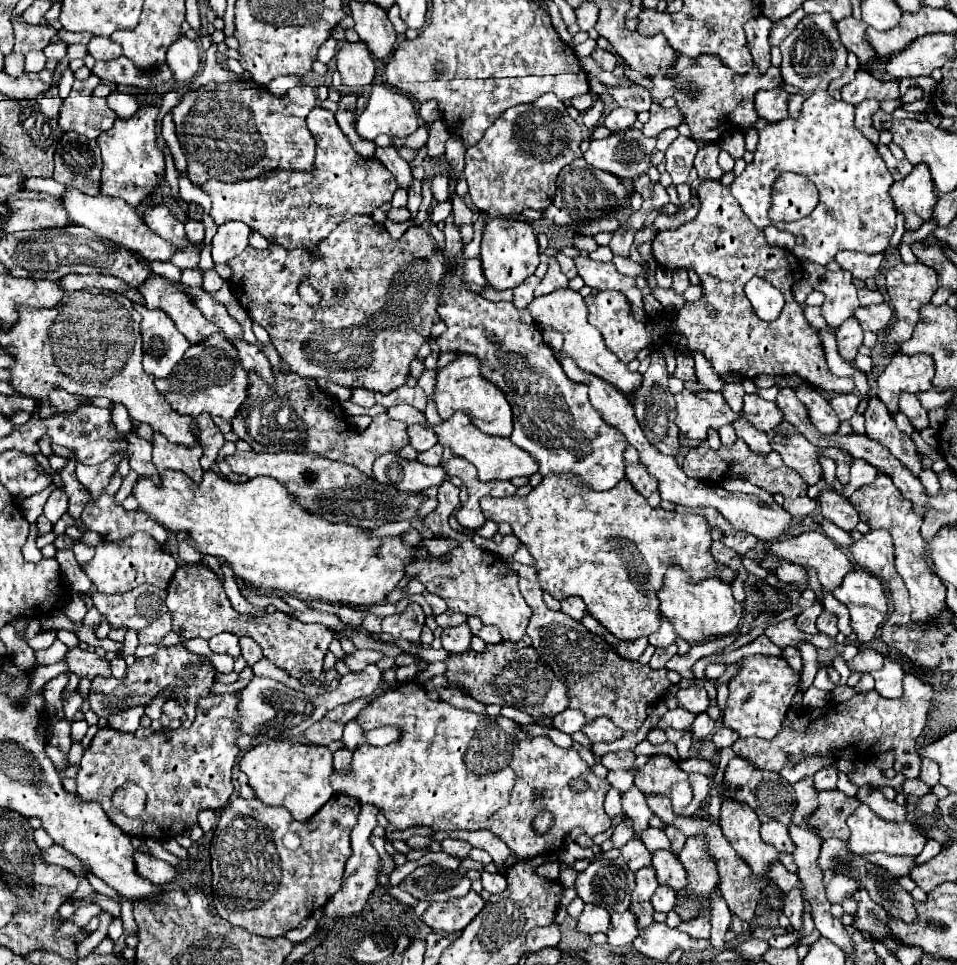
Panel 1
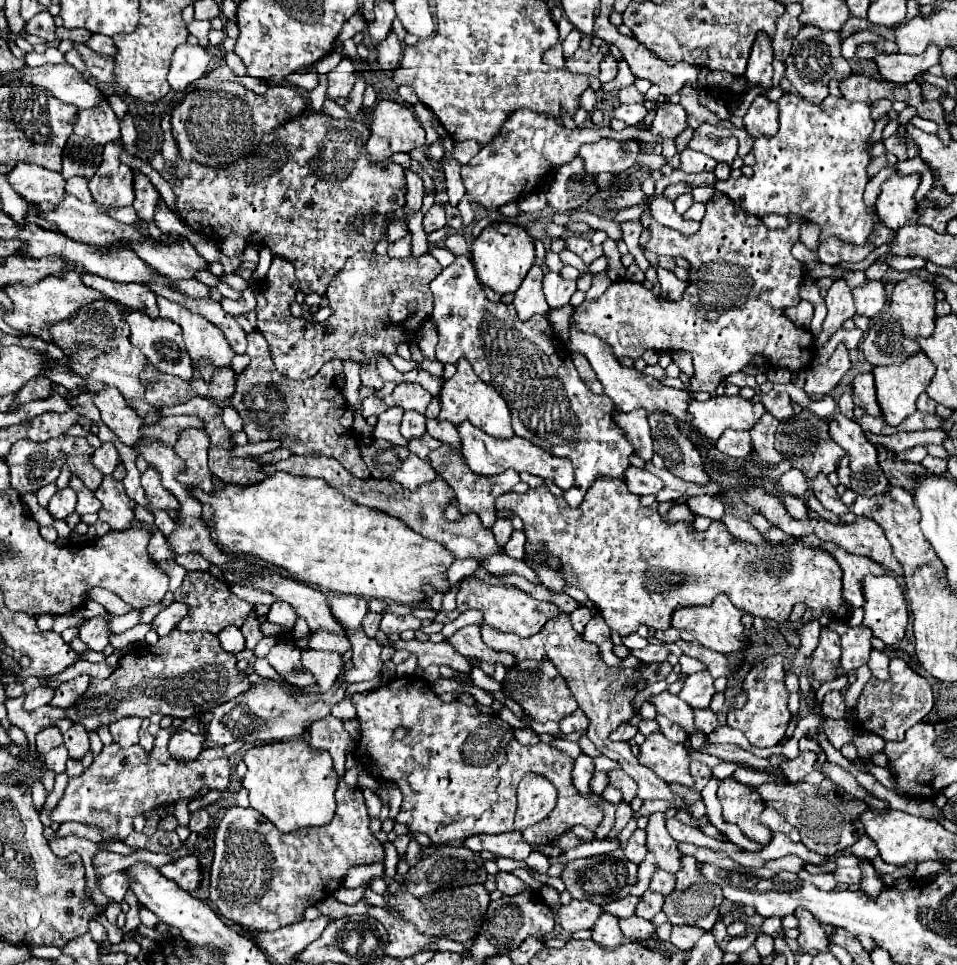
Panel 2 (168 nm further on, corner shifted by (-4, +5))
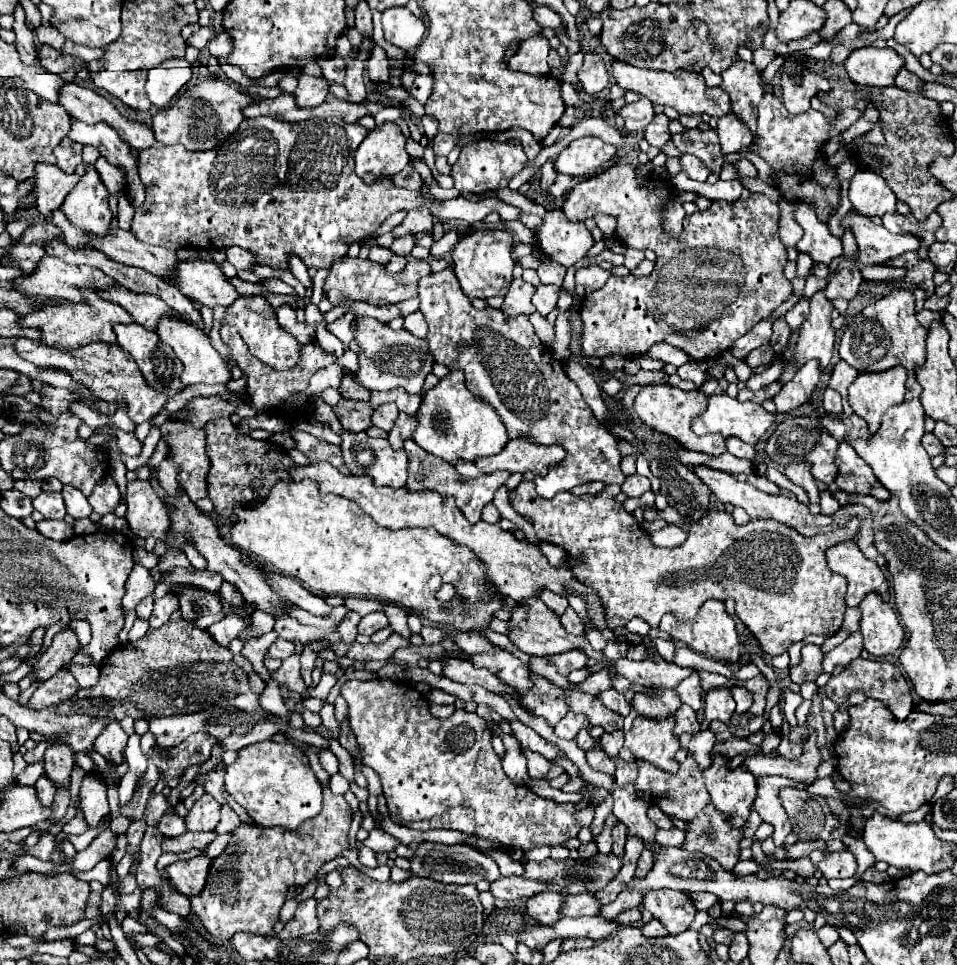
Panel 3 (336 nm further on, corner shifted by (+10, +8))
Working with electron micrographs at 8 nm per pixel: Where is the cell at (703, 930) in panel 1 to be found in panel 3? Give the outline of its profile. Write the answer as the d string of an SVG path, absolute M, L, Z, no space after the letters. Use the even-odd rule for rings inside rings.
M651 919L647 925L643 925L641 931L645 937L667 937L669 935L669 931L657 919Z

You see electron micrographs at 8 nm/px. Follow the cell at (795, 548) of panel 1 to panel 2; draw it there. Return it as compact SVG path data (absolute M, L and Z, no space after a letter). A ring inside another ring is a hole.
M807 536L807 538L801 538L801 540L807 546L821 546L829 554L833 554L833 558L843 568L843 598L847 600L847 604L851 608L861 608L863 606L863 578L867 574L873 574L873 576L885 574L883 566L877 564L877 562L873 562L867 556L849 554L845 548L839 548L837 544L821 542L817 536Z

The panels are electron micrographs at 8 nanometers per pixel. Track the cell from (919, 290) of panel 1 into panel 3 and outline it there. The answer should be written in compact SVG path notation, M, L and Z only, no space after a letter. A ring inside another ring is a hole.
M895 289L891 295L881 297L851 319L839 343L839 355L861 373L877 371L877 361L895 361L891 365L903 365L909 373L907 399L913 399L921 395L913 369L925 361L925 337L927 329L915 317L915 295L909 289Z

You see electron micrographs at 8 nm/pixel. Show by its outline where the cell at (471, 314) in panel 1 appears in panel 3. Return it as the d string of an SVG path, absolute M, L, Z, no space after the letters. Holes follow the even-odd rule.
M451 267L419 279L421 313L429 323L427 347L437 363L465 373L467 389L489 401L507 427L509 437L523 437L537 445L561 445L567 451L563 463L547 477L537 477L537 493L553 499L561 491L571 491L587 481L619 483L625 475L619 469L621 453L617 437L603 427L591 407L583 401L579 387L567 377L565 363L553 357L529 321L529 315L505 317L501 309L475 309L461 293Z

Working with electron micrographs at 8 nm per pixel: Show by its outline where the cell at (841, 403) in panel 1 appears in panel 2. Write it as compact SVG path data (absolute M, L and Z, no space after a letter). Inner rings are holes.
M845 390L845 392L843 392L841 400L837 402L837 408L839 408L839 412L841 412L843 416L853 418L853 408L855 408L855 404L853 404L853 400L851 400L851 390Z

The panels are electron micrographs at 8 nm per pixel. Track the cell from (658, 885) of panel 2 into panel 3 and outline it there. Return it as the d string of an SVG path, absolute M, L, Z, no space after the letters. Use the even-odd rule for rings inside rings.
M643 849L643 853L641 853L641 861L637 863L635 877L637 877L637 879L645 879L647 873L649 873L651 869L653 869L653 855L651 855L647 849Z

